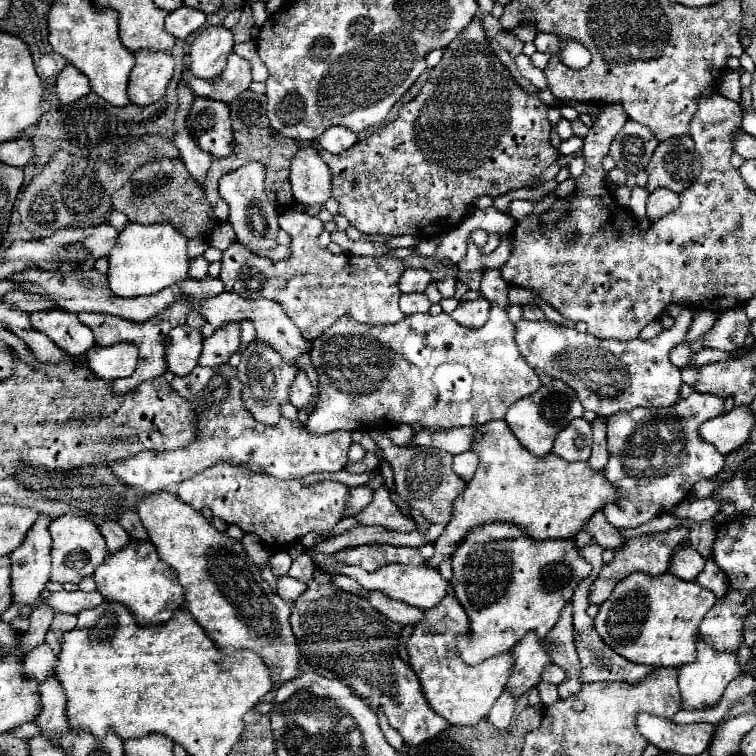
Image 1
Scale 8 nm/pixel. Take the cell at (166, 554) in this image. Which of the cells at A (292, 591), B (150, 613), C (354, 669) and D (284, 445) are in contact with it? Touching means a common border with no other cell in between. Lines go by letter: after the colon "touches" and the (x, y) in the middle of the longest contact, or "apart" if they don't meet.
A: touches (283, 598)
B: touches (171, 567)
C: touches (293, 633)
D: touches (159, 490)

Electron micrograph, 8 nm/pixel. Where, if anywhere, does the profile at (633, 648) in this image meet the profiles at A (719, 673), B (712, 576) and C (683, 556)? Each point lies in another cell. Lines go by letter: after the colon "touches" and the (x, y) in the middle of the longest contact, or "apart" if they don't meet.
A: touches (695, 653)
B: touches (706, 588)
C: touches (678, 577)

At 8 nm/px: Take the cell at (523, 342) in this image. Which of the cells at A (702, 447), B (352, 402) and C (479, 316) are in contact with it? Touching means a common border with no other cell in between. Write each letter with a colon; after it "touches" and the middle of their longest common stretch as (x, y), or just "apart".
A: touches (650, 406)
B: touches (519, 350)
C: apart

